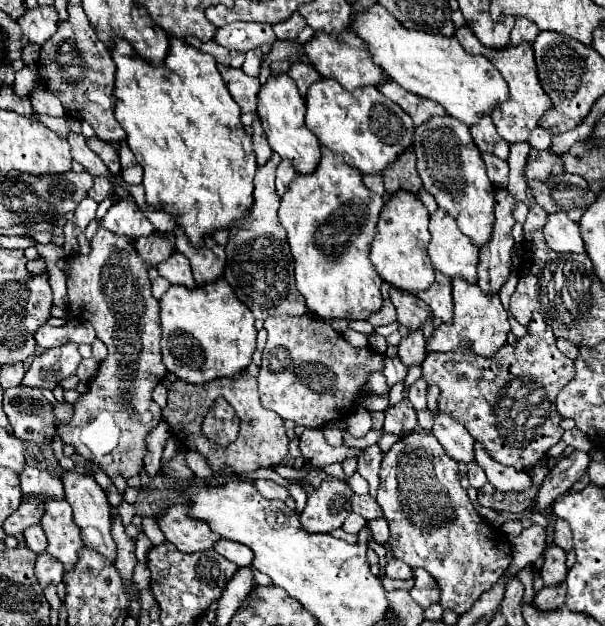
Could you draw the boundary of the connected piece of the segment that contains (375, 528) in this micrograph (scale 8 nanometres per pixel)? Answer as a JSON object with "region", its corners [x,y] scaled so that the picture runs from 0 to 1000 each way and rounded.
{"region":[[[626,826],[626,829],[613,829],[607,839],[613,842],[613,848],[617,848],[617,861],[620,861],[623,867],[633,871],[633,867],[643,861],[643,842],[640,842],[640,832],[636,832],[633,826]]]}

